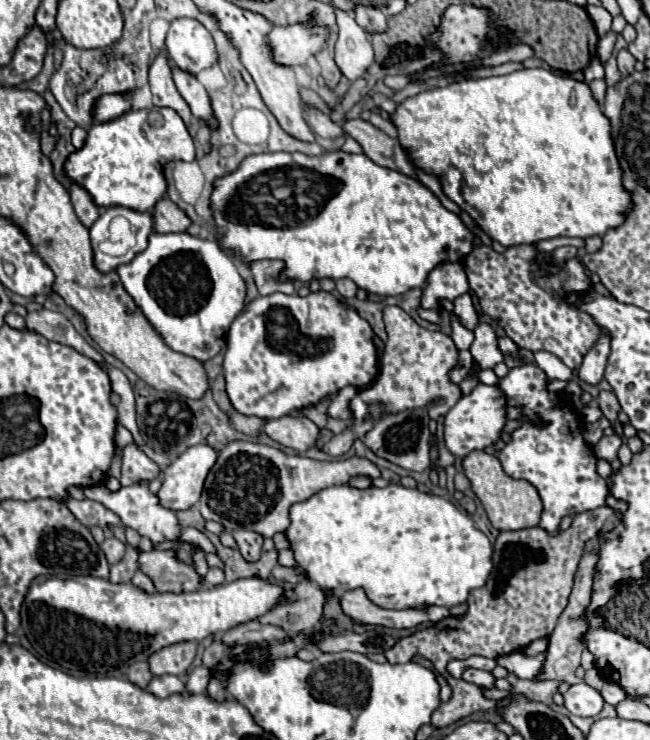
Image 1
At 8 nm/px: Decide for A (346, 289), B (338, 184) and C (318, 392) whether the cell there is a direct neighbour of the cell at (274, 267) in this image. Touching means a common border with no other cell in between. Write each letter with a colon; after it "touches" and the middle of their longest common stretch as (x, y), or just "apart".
A: apart
B: touches (275, 259)
C: touches (278, 291)

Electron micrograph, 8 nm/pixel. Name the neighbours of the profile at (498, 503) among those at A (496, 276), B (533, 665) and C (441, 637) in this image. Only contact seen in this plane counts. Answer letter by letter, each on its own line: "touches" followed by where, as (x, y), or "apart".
A: apart
B: apart
C: touches (519, 528)

